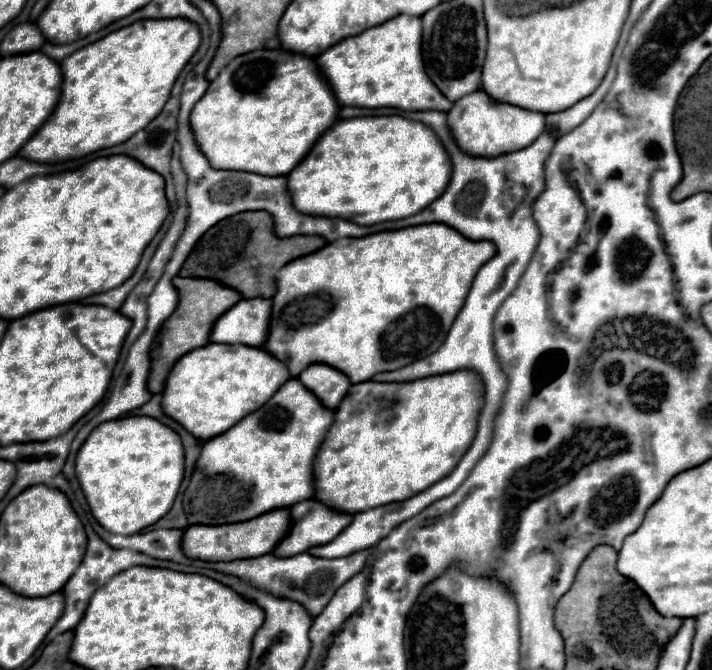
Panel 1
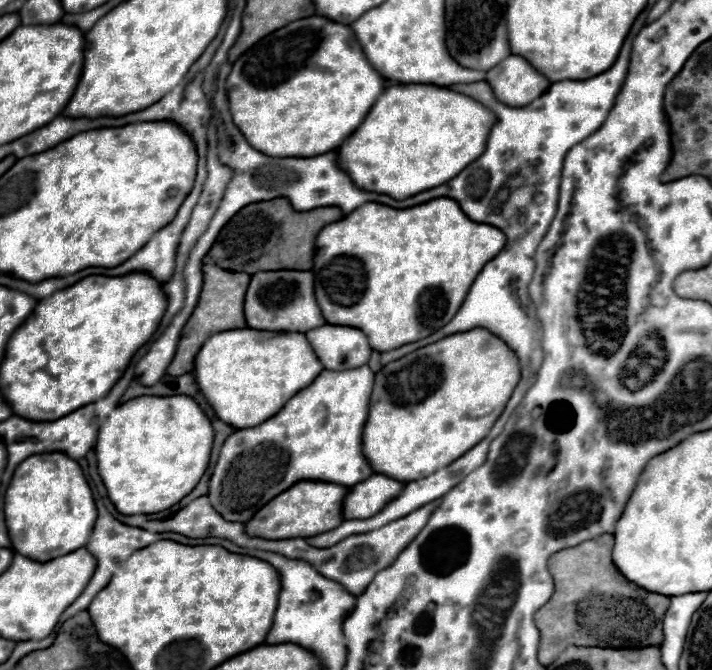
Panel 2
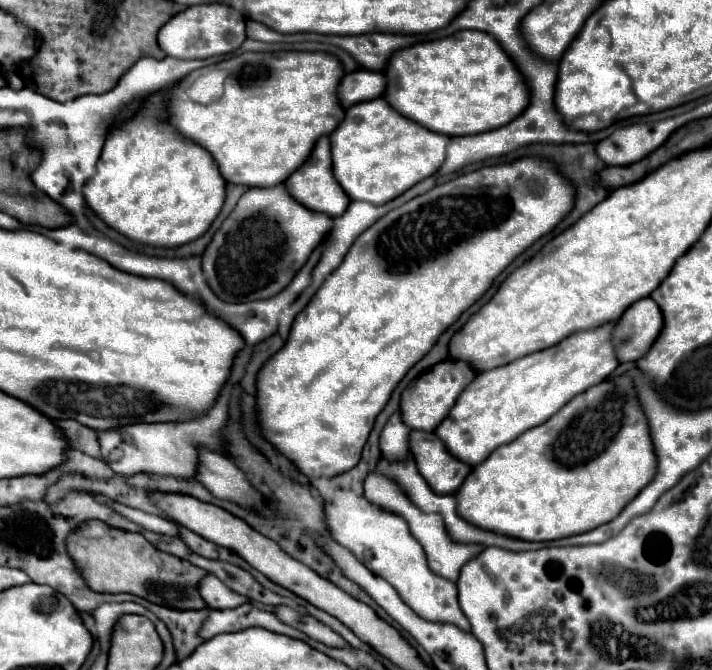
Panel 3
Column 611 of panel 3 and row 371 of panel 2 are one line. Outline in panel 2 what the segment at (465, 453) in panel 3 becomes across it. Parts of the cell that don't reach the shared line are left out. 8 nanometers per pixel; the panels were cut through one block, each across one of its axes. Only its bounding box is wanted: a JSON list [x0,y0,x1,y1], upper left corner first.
[210,364,374,522]

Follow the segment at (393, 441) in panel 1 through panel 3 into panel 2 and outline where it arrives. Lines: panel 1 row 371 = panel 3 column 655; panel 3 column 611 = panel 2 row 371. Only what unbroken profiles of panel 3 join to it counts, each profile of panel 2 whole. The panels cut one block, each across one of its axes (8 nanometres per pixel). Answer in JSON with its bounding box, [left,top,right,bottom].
[364,328,518,482]

